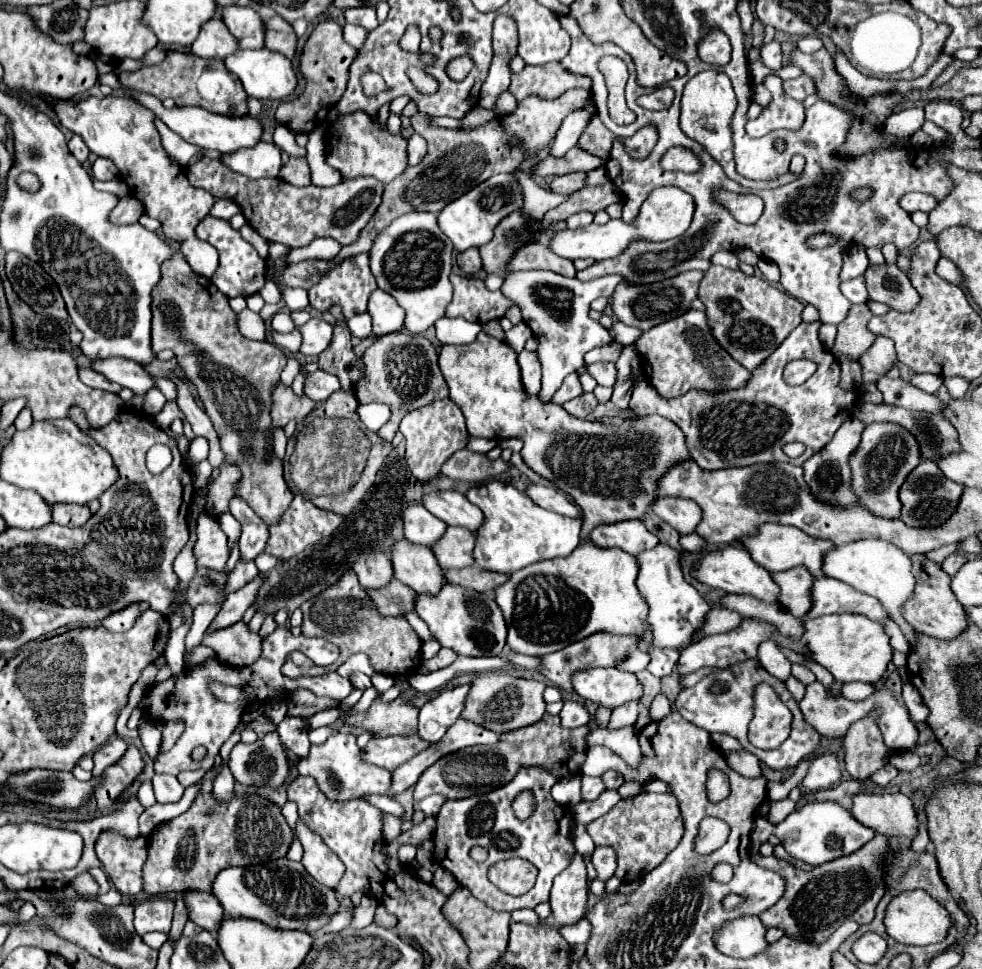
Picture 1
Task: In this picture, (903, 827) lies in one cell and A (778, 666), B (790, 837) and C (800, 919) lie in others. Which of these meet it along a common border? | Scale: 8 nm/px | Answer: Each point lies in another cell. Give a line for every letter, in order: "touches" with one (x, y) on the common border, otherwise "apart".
A: apart
B: touches (861, 823)
C: touches (883, 834)

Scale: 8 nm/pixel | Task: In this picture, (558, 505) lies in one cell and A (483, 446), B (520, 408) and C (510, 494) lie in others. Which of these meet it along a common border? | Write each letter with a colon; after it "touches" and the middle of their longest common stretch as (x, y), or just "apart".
A: apart
B: touches (570, 498)
C: touches (547, 509)

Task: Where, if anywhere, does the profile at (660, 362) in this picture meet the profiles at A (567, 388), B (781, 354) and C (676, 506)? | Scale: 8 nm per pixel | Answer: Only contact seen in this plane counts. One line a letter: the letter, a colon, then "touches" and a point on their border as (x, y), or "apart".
A: apart
B: touches (716, 391)
C: apart

